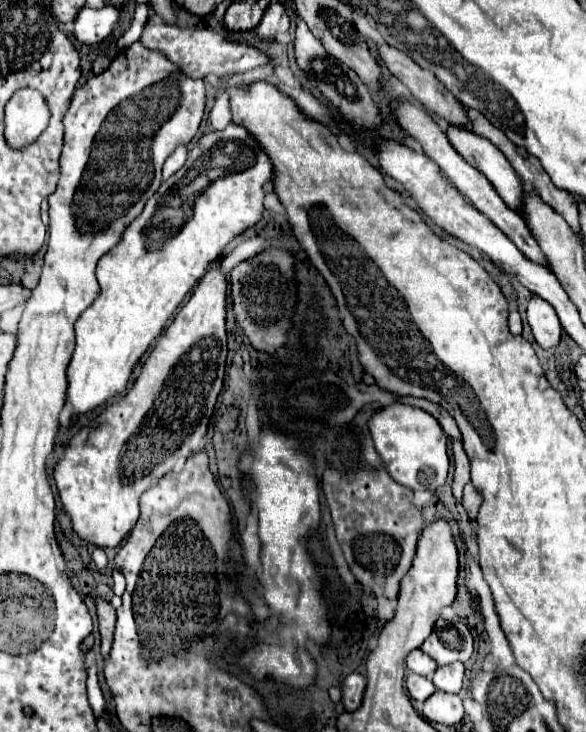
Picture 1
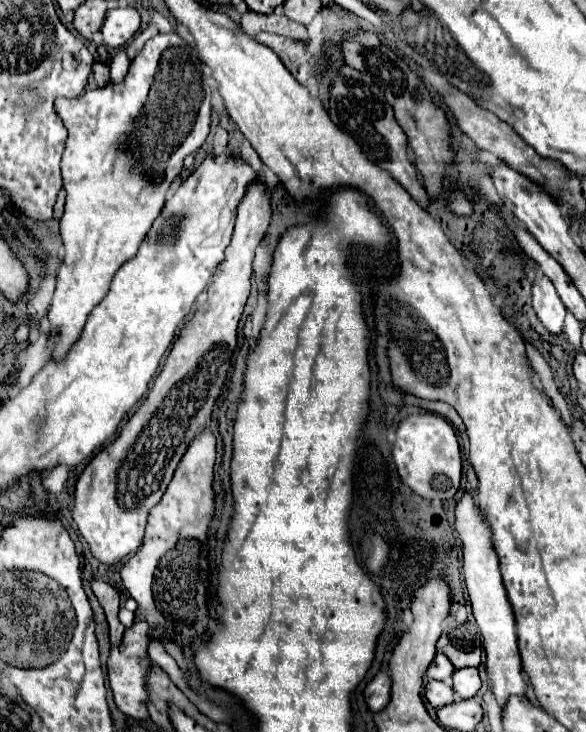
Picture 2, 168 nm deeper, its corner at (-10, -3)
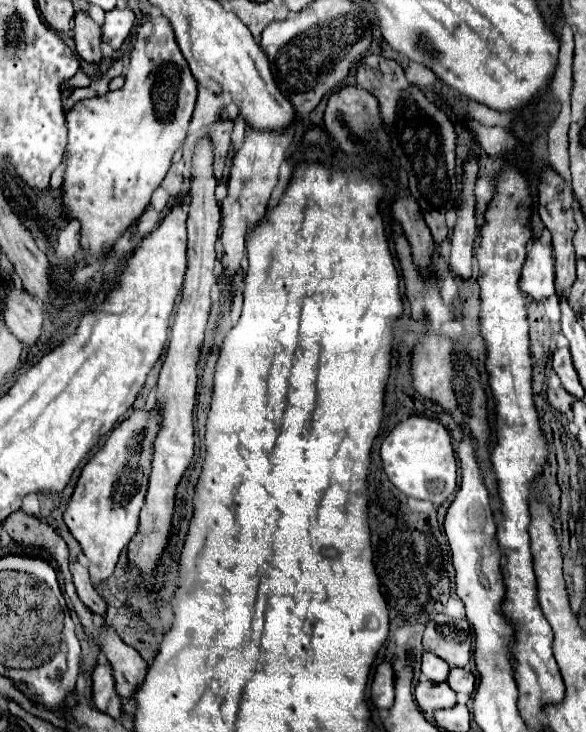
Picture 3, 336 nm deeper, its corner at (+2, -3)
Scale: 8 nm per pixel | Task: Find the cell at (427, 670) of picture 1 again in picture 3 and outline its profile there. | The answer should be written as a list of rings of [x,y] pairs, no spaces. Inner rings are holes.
[[[430,652],[422,654],[420,666],[422,666],[422,674],[432,682],[444,682],[450,672],[450,666],[444,664],[444,660],[440,660],[438,656],[434,656]]]

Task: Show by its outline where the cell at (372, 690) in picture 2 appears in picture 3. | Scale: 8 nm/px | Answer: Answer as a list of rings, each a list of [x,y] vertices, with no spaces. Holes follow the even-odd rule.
[[[388,662],[376,666],[372,684],[370,684],[370,702],[378,710],[390,708],[394,704],[394,670]]]

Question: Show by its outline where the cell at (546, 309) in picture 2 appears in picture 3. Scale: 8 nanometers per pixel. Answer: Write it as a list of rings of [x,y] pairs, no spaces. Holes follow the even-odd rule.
[[[540,240],[528,244],[528,256],[522,266],[518,284],[532,302],[544,302],[546,298],[556,294],[552,246],[546,246]]]

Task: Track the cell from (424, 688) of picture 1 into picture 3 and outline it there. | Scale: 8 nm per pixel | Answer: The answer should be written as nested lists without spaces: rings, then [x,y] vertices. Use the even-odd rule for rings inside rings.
[[[420,680],[416,684],[414,696],[426,716],[430,716],[438,708],[450,708],[452,704],[456,704],[456,694],[446,682],[432,684],[430,680]]]

